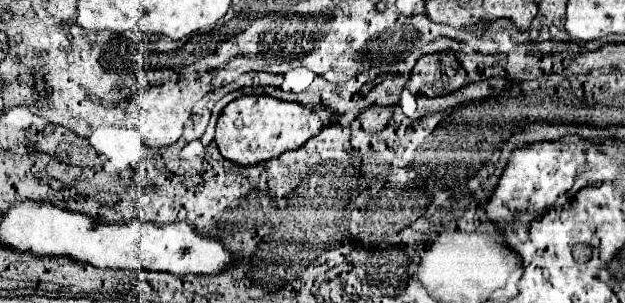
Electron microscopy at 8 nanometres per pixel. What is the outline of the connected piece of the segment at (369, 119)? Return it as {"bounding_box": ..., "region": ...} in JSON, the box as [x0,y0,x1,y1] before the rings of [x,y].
{"bounding_box":[357,105,393,133],"region":[[[371,105],[367,109],[363,109],[357,115],[357,121],[361,123],[361,127],[369,133],[379,133],[381,129],[385,129],[385,125],[389,123],[389,119],[393,117],[393,107],[381,107],[381,105]]]}

